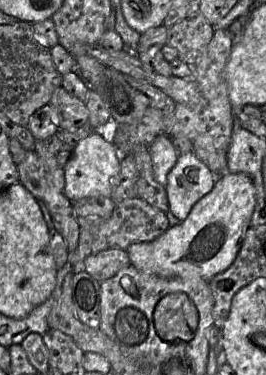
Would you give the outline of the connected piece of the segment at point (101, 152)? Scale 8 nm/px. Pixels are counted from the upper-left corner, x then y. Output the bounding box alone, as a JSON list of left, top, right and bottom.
[63,132,121,202]

